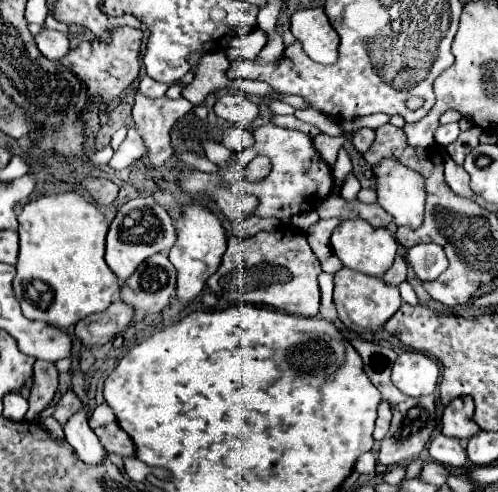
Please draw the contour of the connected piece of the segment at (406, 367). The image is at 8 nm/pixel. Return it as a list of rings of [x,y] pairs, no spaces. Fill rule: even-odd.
[[[406,351],[392,367],[392,383],[408,397],[430,395],[438,383],[438,365],[428,355]]]

